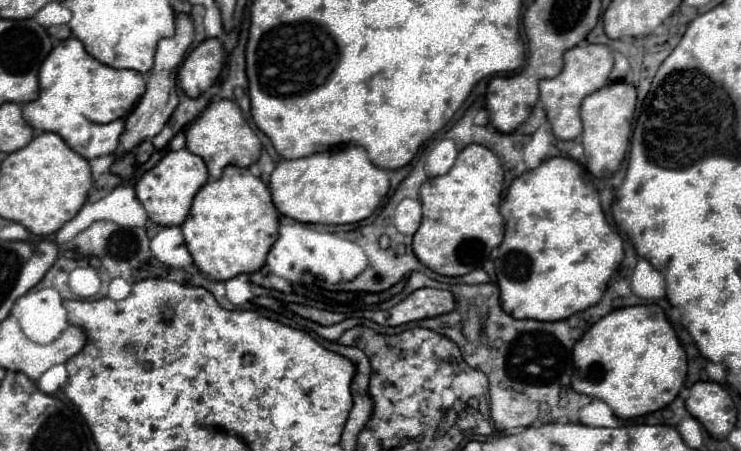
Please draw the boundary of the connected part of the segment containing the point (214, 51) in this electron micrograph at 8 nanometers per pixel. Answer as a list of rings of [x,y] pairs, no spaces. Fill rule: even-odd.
[[[206,39],[190,51],[178,71],[178,83],[188,97],[200,97],[218,79],[224,63],[222,43],[218,39]]]

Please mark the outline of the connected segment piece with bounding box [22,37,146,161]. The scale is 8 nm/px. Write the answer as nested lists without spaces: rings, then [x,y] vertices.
[[[68,37],[50,51],[42,63],[38,81],[40,97],[22,109],[26,123],[38,131],[58,133],[70,149],[88,161],[118,151],[120,133],[110,133],[110,123],[126,119],[146,91],[142,73],[102,65],[86,53],[82,41],[76,37]]]

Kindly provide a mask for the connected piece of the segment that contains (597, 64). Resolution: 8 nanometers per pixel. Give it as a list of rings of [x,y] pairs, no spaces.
[[[590,43],[576,45],[564,53],[562,73],[552,79],[542,79],[539,82],[540,101],[546,109],[546,115],[548,115],[548,121],[552,125],[552,133],[556,139],[568,141],[568,139],[576,139],[582,133],[580,103],[586,95],[608,85],[612,65],[614,65],[614,57],[608,45],[590,45]]]

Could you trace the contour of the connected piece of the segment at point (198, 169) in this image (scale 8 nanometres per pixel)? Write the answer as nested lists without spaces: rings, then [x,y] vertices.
[[[178,149],[178,151],[168,151],[156,167],[146,171],[138,181],[136,181],[136,197],[142,201],[144,209],[148,211],[150,221],[158,225],[182,225],[184,219],[190,213],[192,199],[196,191],[208,181],[208,169],[206,163],[190,153],[188,149]]]

